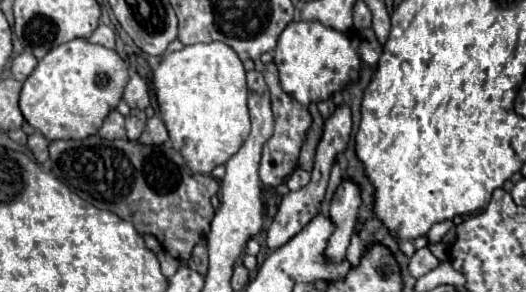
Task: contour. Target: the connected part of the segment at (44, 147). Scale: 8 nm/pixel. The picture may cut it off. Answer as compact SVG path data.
M40 133L30 135L28 137L28 147L34 153L34 157L36 157L38 163L48 161L48 139L44 135L40 135Z

